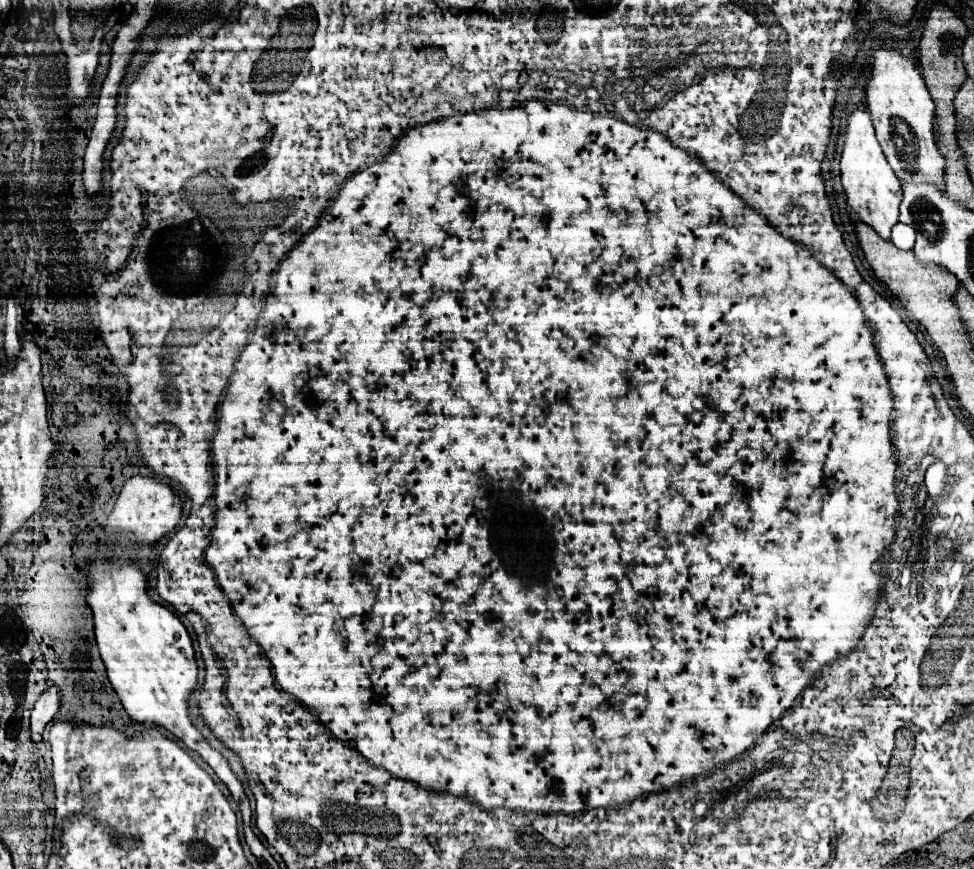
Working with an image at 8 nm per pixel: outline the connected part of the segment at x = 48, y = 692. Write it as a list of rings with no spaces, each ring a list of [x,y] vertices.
[[[48,685],[42,695],[38,697],[38,701],[32,707],[32,717],[30,717],[30,737],[34,743],[42,741],[42,731],[44,727],[54,719],[54,715],[58,713],[62,705],[62,695],[60,689],[56,685]]]

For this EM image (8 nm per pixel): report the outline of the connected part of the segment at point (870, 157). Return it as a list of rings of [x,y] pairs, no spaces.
[[[850,105],[846,113],[846,129],[842,133],[844,149],[840,159],[840,175],[846,193],[848,207],[858,215],[860,221],[874,227],[882,239],[890,239],[890,229],[898,223],[898,205],[900,205],[900,181],[892,167],[888,165],[882,147],[874,135],[870,113],[866,105]]]

